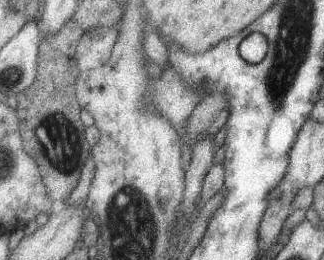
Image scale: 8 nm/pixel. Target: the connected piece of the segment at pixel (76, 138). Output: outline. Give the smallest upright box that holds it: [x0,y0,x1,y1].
[16,19,90,207]

